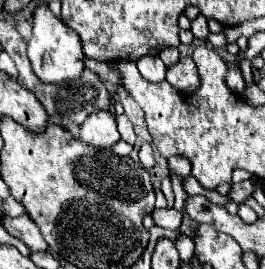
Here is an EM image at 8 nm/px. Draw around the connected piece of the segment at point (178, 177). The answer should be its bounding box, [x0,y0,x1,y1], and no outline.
[169,156,191,212]

